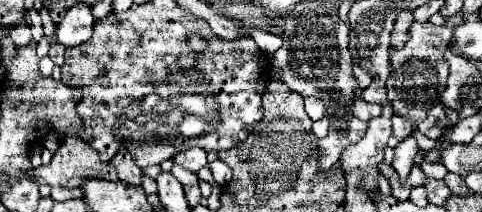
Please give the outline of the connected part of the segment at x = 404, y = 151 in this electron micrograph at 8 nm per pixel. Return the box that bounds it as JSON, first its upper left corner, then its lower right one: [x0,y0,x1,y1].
[393,135,419,183]

